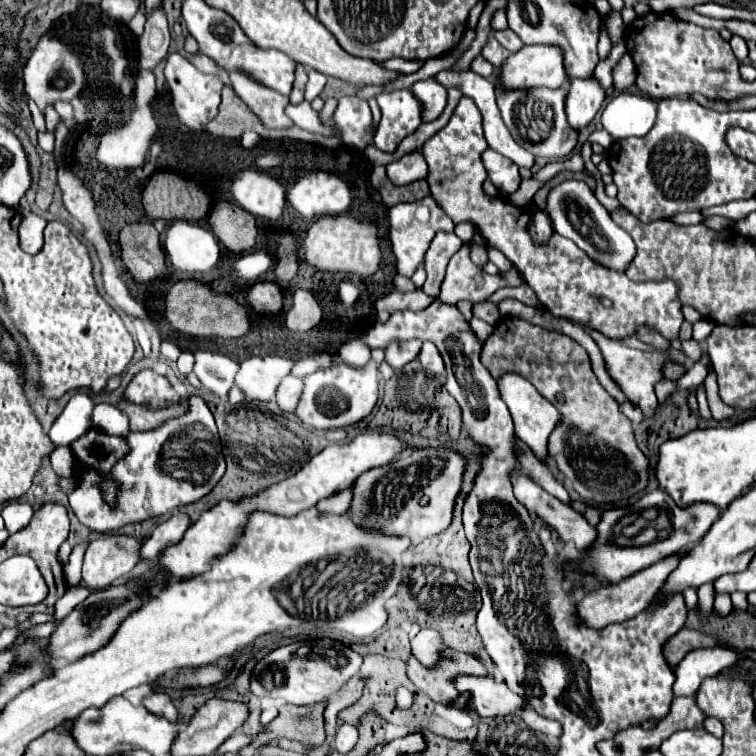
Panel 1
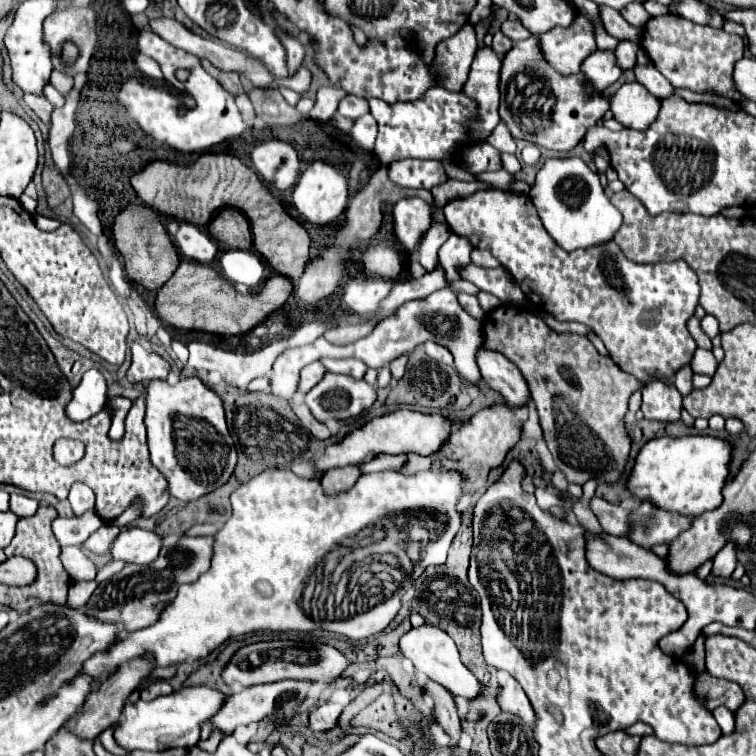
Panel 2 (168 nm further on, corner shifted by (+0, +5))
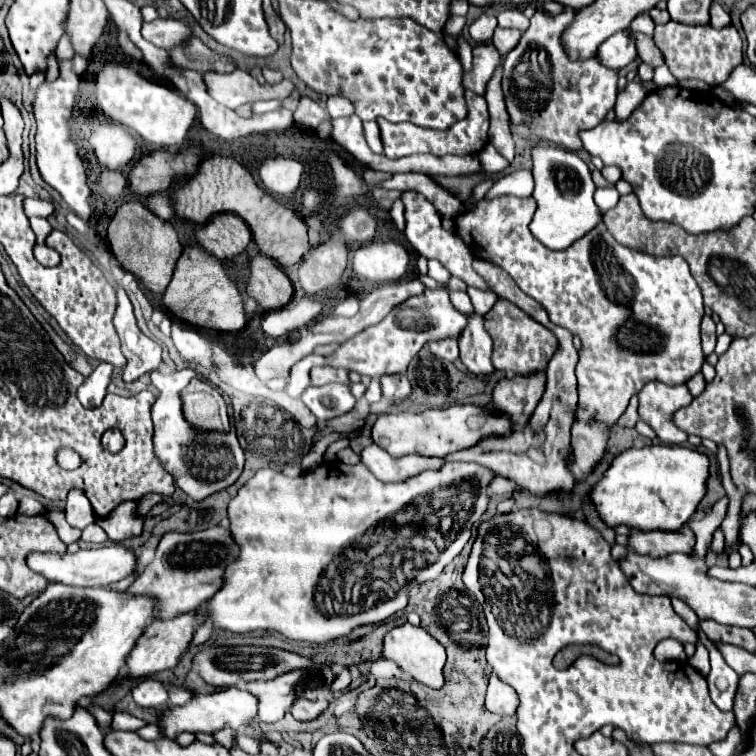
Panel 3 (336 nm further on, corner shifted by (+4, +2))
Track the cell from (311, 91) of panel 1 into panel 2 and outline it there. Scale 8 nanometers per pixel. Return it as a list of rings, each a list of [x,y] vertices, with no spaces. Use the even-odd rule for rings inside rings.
[[[300,67],[294,75],[288,75],[284,79],[276,79],[274,77],[274,83],[278,87],[288,87],[288,89],[292,89],[296,93],[304,93],[310,87],[310,71],[304,69],[304,67]]]

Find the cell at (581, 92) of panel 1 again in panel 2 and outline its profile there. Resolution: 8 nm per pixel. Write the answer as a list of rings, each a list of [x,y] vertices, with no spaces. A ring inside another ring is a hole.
[[[614,49],[594,51],[592,55],[584,59],[582,73],[588,77],[594,89],[604,91],[608,85],[612,85],[622,75],[622,69],[616,63],[616,51]]]

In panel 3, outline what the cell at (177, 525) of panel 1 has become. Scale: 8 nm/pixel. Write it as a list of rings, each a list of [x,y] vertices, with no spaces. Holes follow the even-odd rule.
[[[112,544],[112,546],[104,546],[104,548],[90,548],[90,550],[80,548],[76,554],[62,554],[62,556],[32,552],[28,556],[28,566],[32,570],[36,570],[38,574],[44,574],[50,580],[56,580],[60,584],[70,584],[70,586],[82,586],[82,588],[106,586],[106,584],[118,582],[138,570],[136,554],[122,544]]]

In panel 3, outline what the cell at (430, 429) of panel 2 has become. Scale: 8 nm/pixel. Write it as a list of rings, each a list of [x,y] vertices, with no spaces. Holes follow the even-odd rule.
[[[452,404],[448,408],[426,410],[422,414],[414,414],[414,412],[380,414],[372,426],[372,440],[394,458],[406,454],[448,456],[452,452],[472,448],[482,438],[504,436],[506,432],[510,432],[510,420],[506,416],[488,412],[488,408],[480,408],[480,406]]]

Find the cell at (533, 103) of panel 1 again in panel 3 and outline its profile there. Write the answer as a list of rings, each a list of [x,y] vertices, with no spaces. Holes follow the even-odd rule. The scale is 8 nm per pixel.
[[[566,6],[562,14],[546,18],[536,12],[530,18],[530,28],[522,34],[520,42],[502,62],[502,92],[508,116],[514,124],[526,124],[542,142],[558,148],[578,150],[580,130],[598,126],[606,112],[616,102],[618,72],[604,70],[596,58],[572,62],[566,58],[560,34],[574,18],[574,8]]]

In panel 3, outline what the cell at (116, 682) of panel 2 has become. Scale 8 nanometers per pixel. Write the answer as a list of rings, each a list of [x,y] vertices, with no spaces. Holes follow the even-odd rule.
[[[182,614],[178,618],[172,618],[172,620],[154,620],[144,630],[144,634],[138,638],[132,652],[128,654],[126,668],[122,670],[118,680],[124,680],[124,678],[134,678],[134,680],[148,678],[148,676],[156,674],[156,672],[174,668],[178,664],[180,654],[188,648],[190,640],[192,640],[192,634],[194,634],[194,618],[192,618],[192,614]]]

